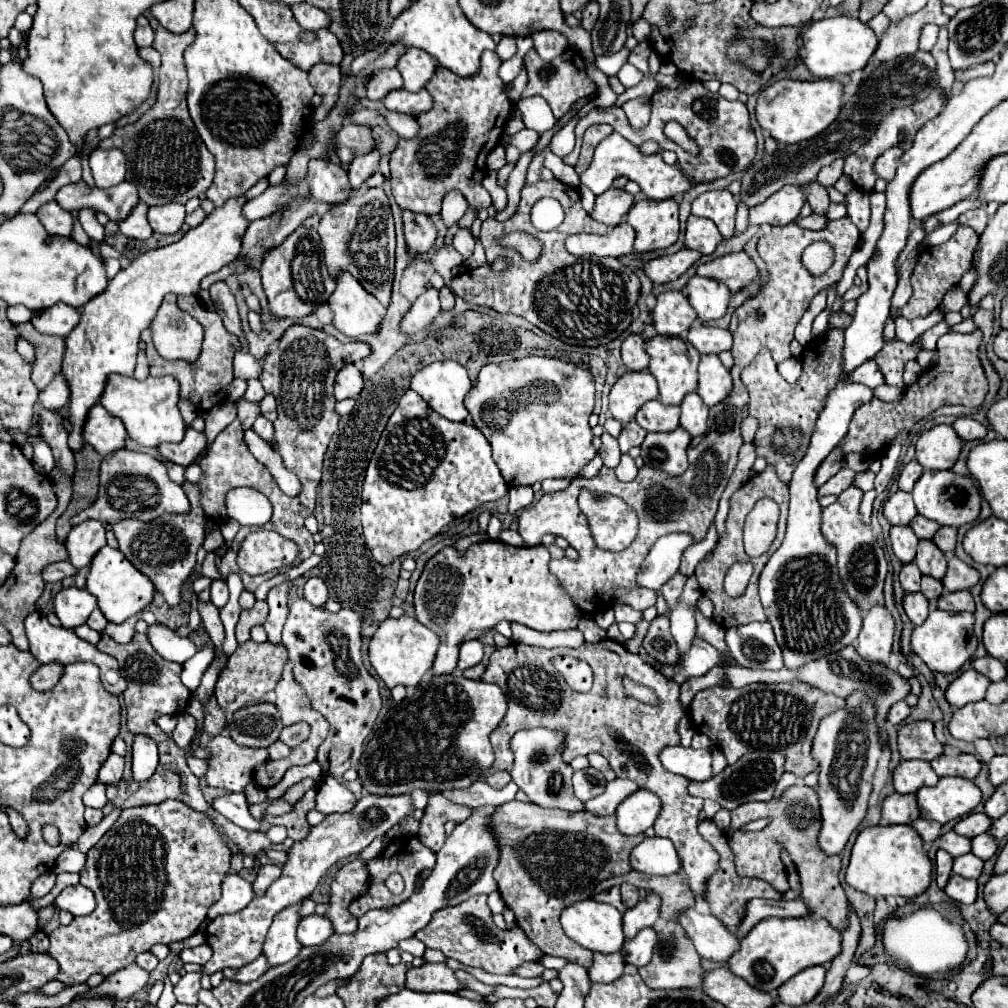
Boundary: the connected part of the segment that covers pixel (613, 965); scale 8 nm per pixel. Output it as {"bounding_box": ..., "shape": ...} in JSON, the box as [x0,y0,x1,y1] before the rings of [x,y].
{"bounding_box":[588,952,624,984],"shape":[[[620,952],[612,954],[612,956],[594,954],[594,964],[592,964],[588,976],[590,976],[592,984],[596,984],[596,982],[608,984],[608,982],[614,982],[616,978],[620,978],[622,972],[624,972],[624,960],[620,960]]]}

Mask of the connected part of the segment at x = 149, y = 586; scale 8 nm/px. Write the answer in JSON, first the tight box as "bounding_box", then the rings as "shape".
{"bounding_box":[86,546,156,624],"shape":[[[104,546],[92,560],[90,564],[90,574],[88,574],[88,582],[86,582],[86,590],[96,596],[98,600],[98,608],[102,610],[102,614],[106,616],[108,622],[114,624],[122,624],[126,618],[138,614],[140,610],[148,608],[148,604],[152,602],[156,590],[152,580],[148,580],[148,576],[144,576],[140,570],[136,570],[120,550],[114,550],[110,546]]]}

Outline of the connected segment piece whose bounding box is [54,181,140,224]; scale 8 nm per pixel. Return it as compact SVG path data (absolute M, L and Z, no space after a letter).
M126 181L109 189L90 187L86 182L68 184L56 192L54 200L68 212L94 208L94 212L106 214L116 224L124 220L140 202L136 186Z

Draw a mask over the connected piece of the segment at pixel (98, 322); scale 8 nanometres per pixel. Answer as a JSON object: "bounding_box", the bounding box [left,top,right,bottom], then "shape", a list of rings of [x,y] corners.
{"bounding_box":[62,196,248,452],"shape":[[[232,196],[224,206],[214,208],[214,212],[208,214],[200,226],[188,230],[178,242],[174,242],[170,246],[156,248],[156,250],[148,250],[146,254],[132,260],[128,268],[120,270],[108,282],[108,288],[100,296],[92,298],[88,304],[82,306],[78,326],[66,336],[66,350],[64,350],[64,360],[62,360],[62,374],[66,378],[66,384],[70,386],[68,420],[70,420],[72,430],[68,432],[68,446],[72,448],[72,452],[80,452],[82,446],[86,444],[84,436],[82,436],[82,432],[84,432],[82,428],[86,424],[90,408],[100,400],[100,396],[106,388],[108,376],[110,374],[124,374],[124,376],[134,374],[140,332],[146,330],[148,324],[152,322],[156,308],[160,308],[160,304],[162,304],[162,298],[170,292],[172,294],[198,294],[198,284],[204,276],[218,272],[222,266],[230,264],[240,254],[242,236],[248,228],[248,220],[242,214],[244,204],[246,204],[246,196]]]}

